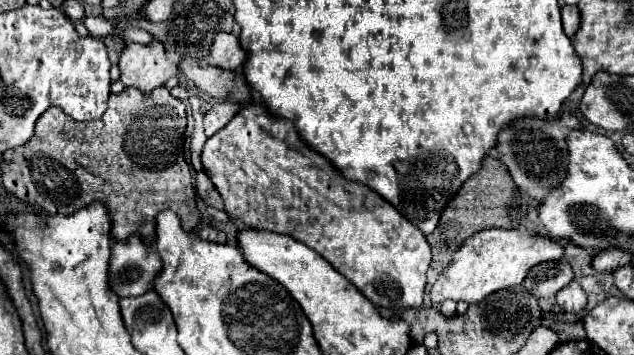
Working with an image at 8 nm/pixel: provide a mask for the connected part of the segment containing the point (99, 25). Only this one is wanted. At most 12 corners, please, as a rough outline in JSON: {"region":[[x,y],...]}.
{"region":[[104,16],[84,18],[94,38],[116,36],[114,28],[122,22],[110,22]]}

